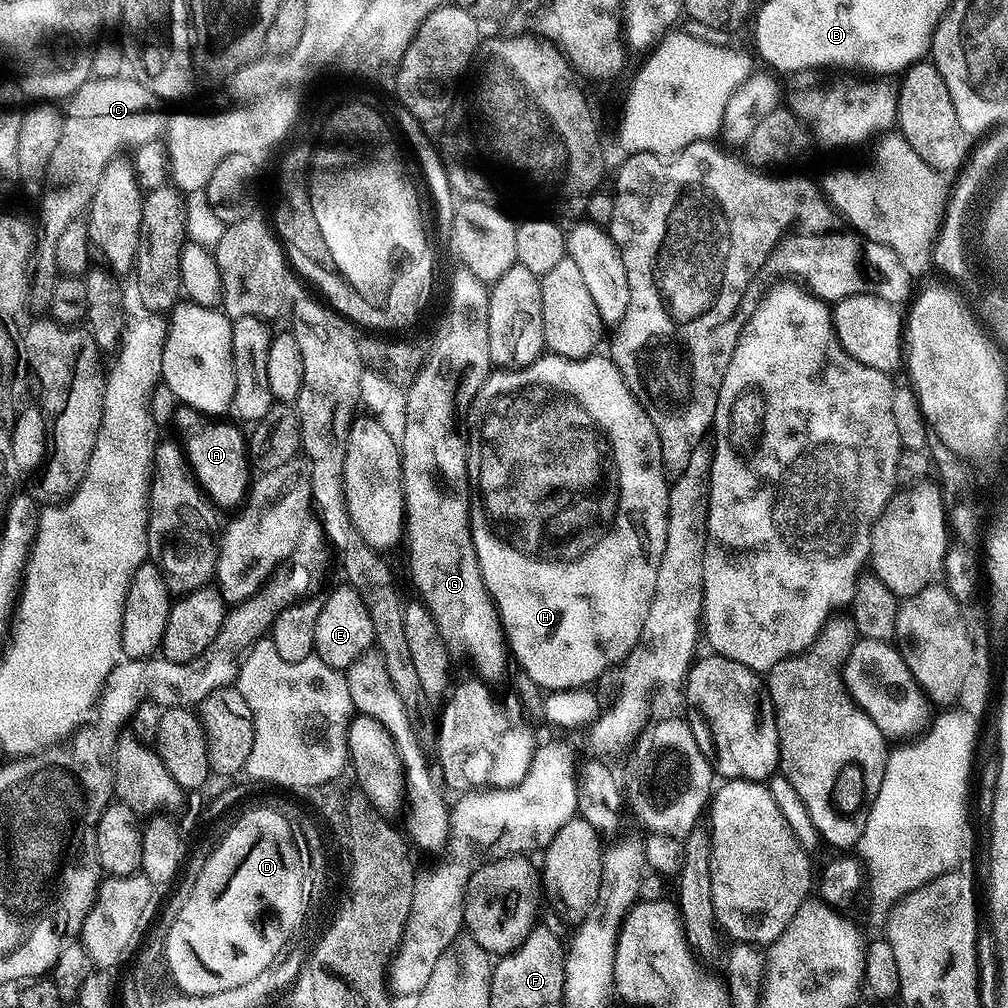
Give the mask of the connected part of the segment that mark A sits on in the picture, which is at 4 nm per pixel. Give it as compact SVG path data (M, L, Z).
M224 422L205 423L201 433L187 437L186 455L188 467L191 468L197 484L205 497L217 509L232 508L236 510L245 503L250 487L250 461L245 433L235 428L237 425L220 424Z

